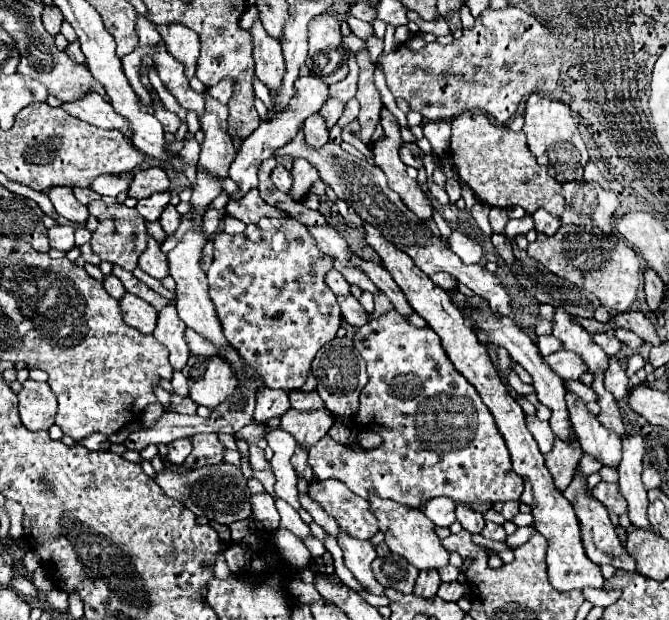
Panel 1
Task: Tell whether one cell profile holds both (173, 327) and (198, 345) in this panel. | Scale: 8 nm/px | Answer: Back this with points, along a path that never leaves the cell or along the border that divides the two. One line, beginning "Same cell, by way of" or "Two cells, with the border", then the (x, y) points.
Two cells, with the border (186, 326), (184, 338), (186, 339), (191, 355)

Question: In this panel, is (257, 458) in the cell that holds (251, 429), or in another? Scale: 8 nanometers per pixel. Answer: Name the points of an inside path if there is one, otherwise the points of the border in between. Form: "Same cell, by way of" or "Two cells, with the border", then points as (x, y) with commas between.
Two cells, with the border (250, 446), (256, 445), (257, 447), (261, 447), (261, 449), (264, 450)

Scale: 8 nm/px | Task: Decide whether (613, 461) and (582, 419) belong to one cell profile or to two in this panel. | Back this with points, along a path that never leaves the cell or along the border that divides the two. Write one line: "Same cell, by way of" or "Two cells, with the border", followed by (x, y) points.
Same cell, by way of (594, 424)

